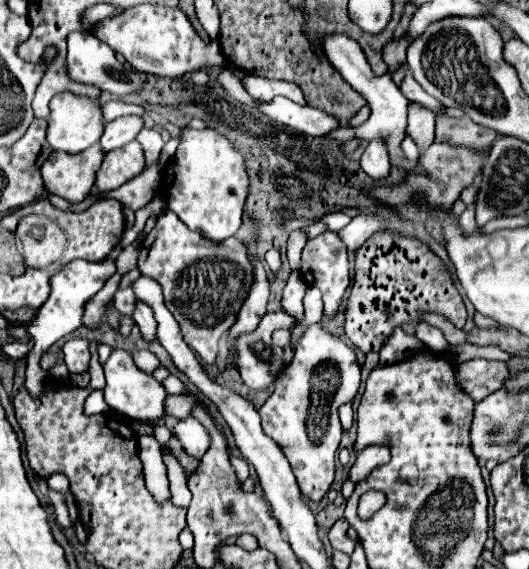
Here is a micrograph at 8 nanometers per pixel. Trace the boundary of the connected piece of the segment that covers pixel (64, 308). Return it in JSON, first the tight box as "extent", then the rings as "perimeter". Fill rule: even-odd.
{"extent":[26,259,116,397],"perimeter":[[[76,259],[70,261],[60,273],[56,273],[52,277],[52,293],[48,297],[48,301],[38,309],[36,317],[32,319],[32,323],[28,325],[28,335],[32,337],[32,349],[26,355],[28,361],[28,369],[26,369],[26,387],[30,389],[30,393],[34,397],[38,397],[44,387],[46,387],[46,379],[48,373],[40,367],[40,357],[42,353],[48,351],[48,347],[52,347],[56,341],[60,341],[62,337],[70,335],[72,331],[76,331],[82,325],[82,315],[84,315],[84,305],[104,287],[104,283],[108,281],[108,277],[116,271],[116,263],[112,259],[104,259],[100,263],[92,263],[92,261],[84,261],[84,259]]]}

